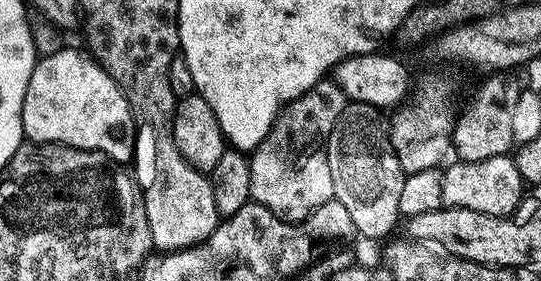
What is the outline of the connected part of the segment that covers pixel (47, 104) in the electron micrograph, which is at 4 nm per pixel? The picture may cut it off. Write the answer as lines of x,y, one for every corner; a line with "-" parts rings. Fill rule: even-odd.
64,48
55,55
45,55
36,61
33,76
29,76
29,88
25,88
23,137
36,144
58,142
60,146
72,146
78,150
95,150
116,164
127,164
135,154
137,119
132,114
131,105
125,100
121,88
117,88
107,71
94,58
80,50

